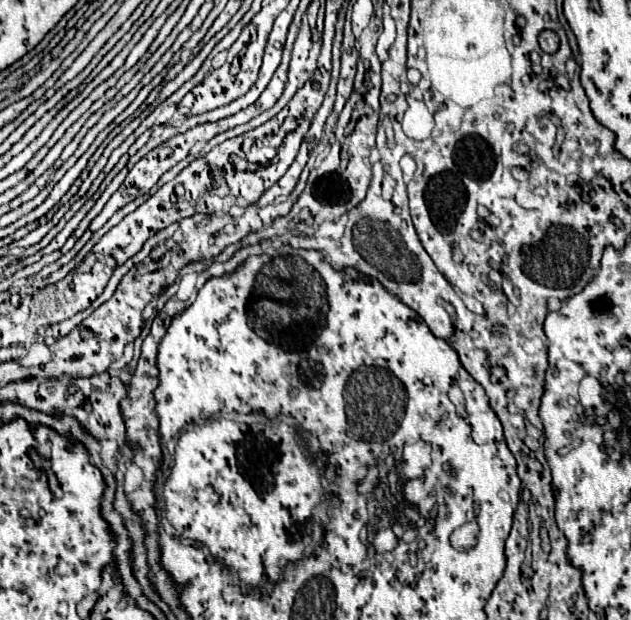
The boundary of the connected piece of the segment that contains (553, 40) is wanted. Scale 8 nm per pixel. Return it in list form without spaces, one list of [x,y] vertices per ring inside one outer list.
[[[541,31],[539,45],[545,53],[555,53],[559,49],[559,37],[555,31]]]

